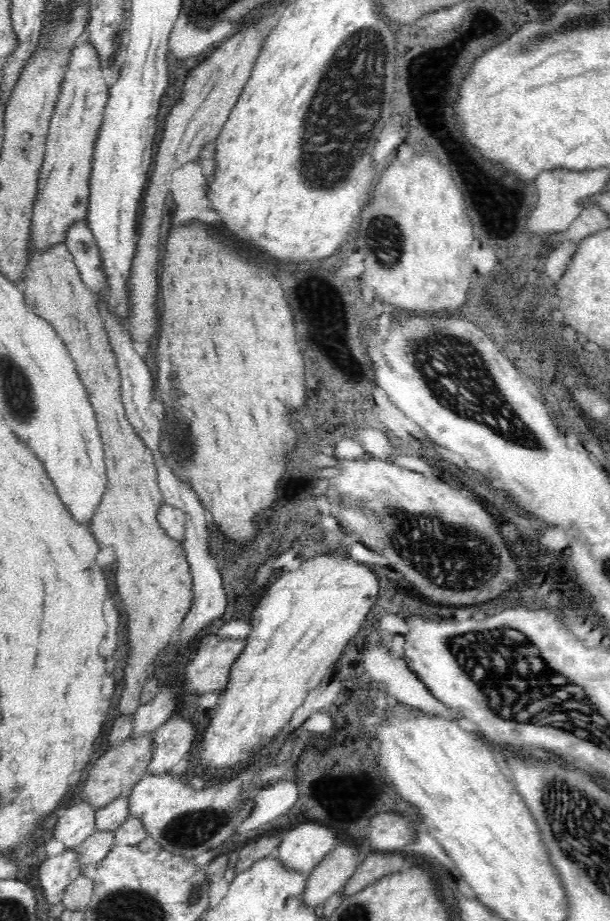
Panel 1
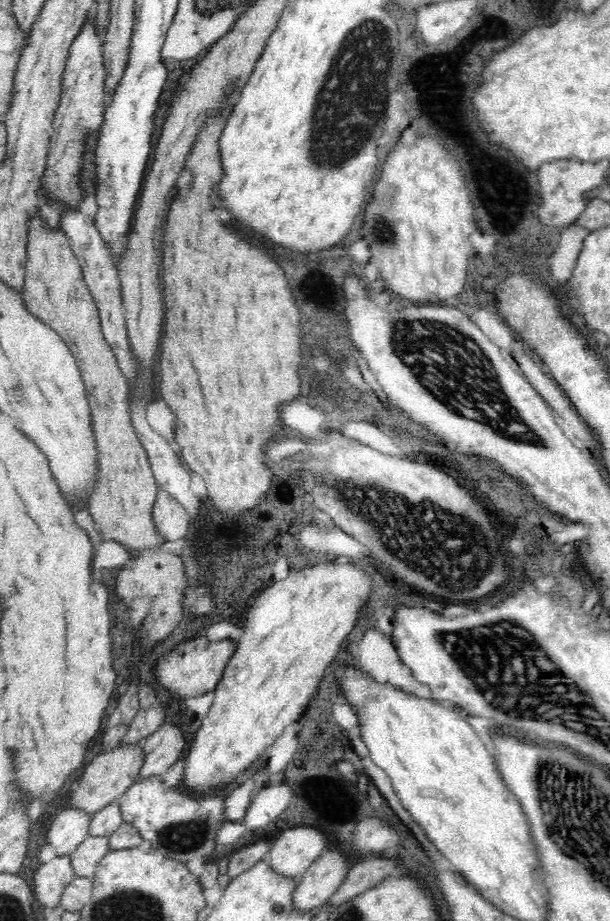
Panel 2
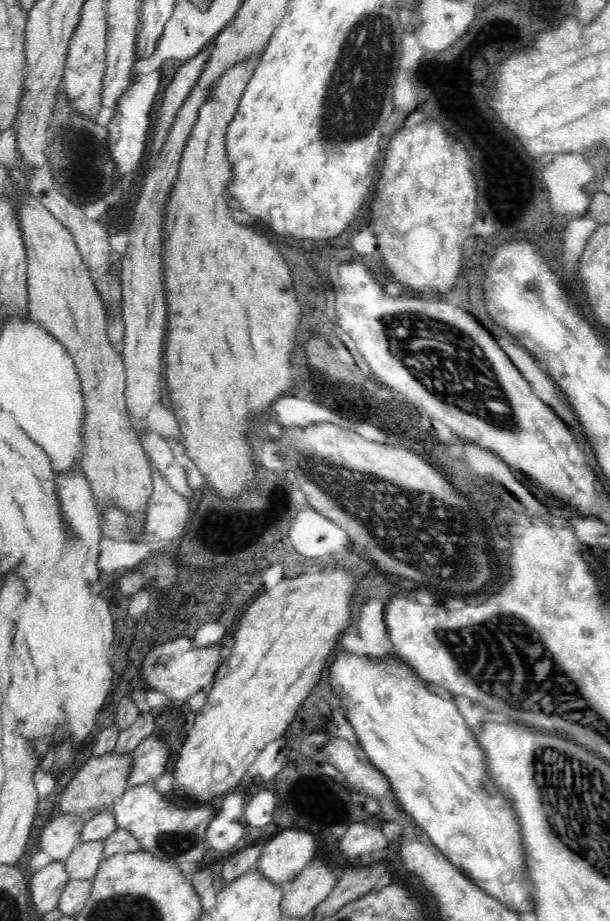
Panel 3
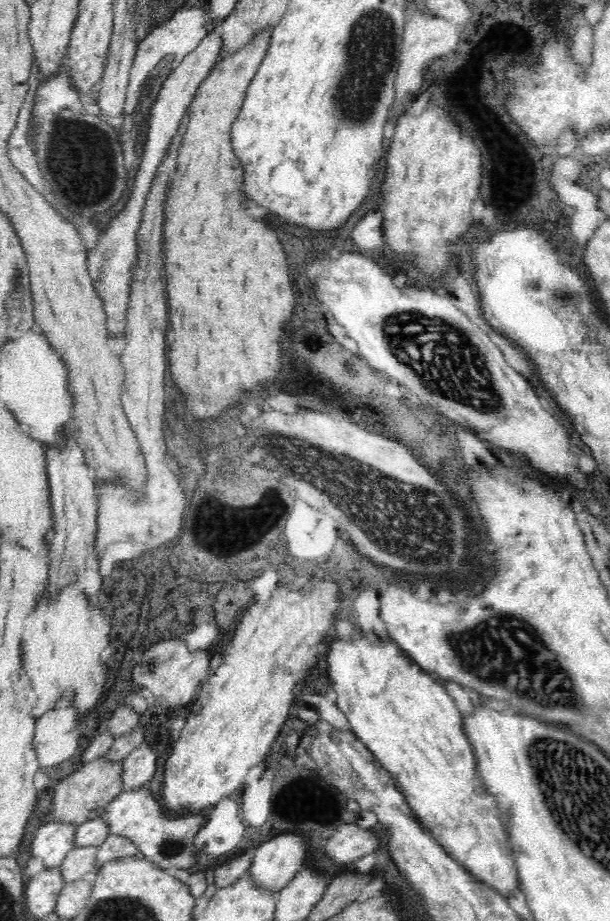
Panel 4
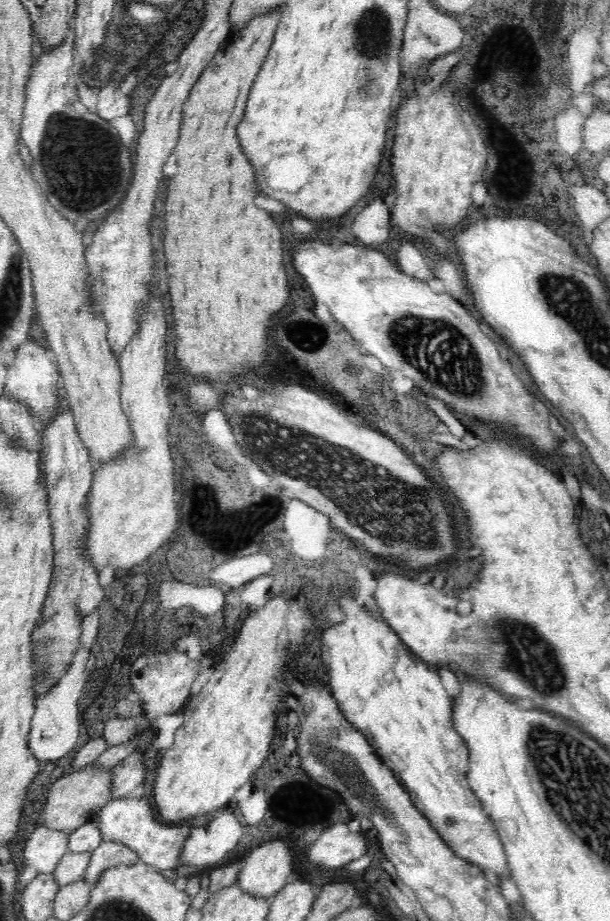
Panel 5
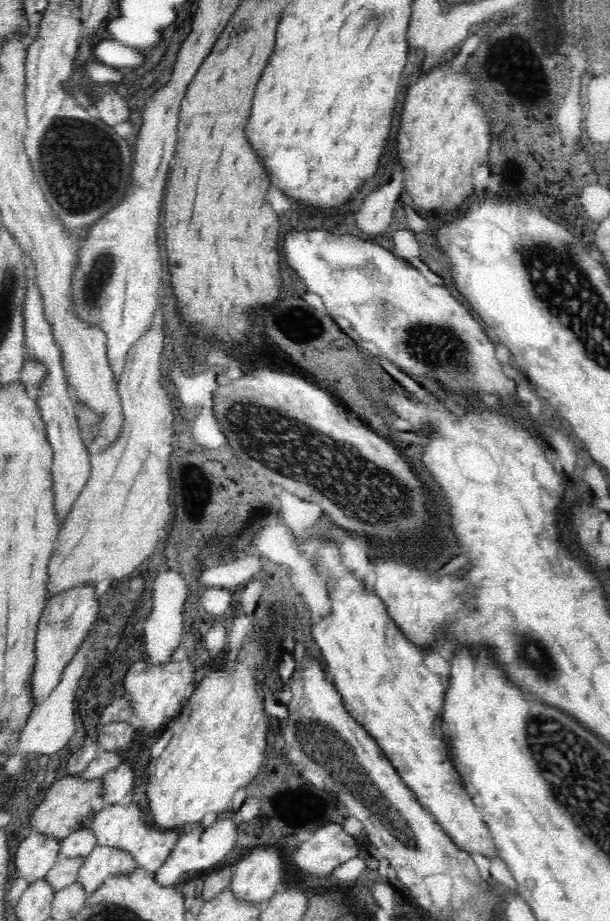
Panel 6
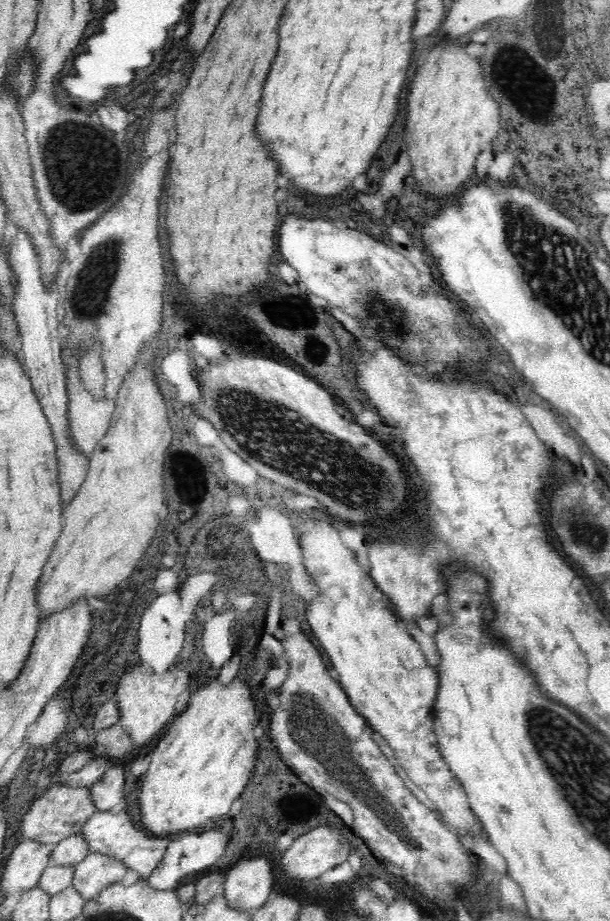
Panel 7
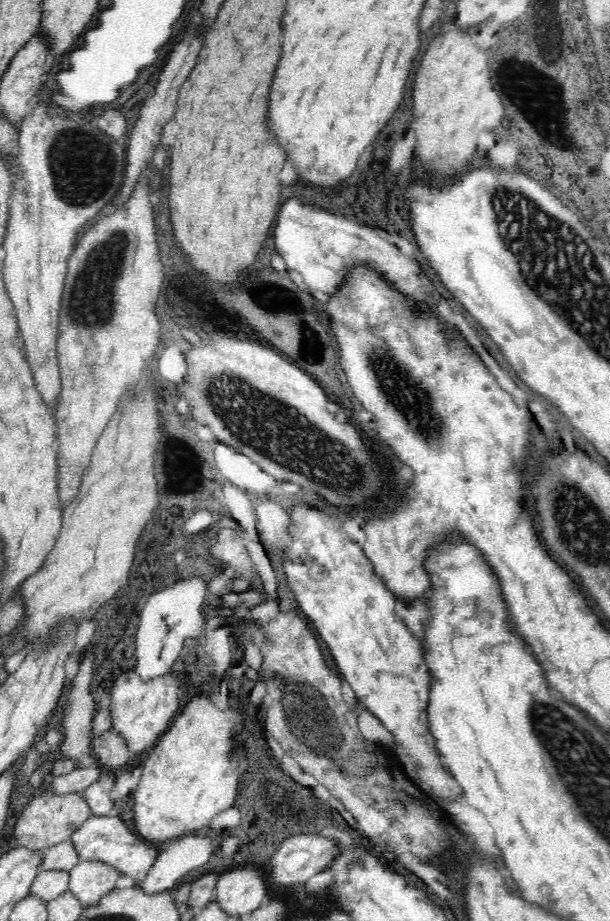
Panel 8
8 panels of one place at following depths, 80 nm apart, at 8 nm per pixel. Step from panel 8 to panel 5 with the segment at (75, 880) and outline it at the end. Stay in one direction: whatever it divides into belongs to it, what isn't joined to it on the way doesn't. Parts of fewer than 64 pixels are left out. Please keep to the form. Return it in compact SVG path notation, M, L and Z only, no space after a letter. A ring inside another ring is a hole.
M102 841L97 847L92 851L92 858L90 858L82 878L92 887L96 885L106 869L136 864L141 860L141 857L132 848L118 842Z

